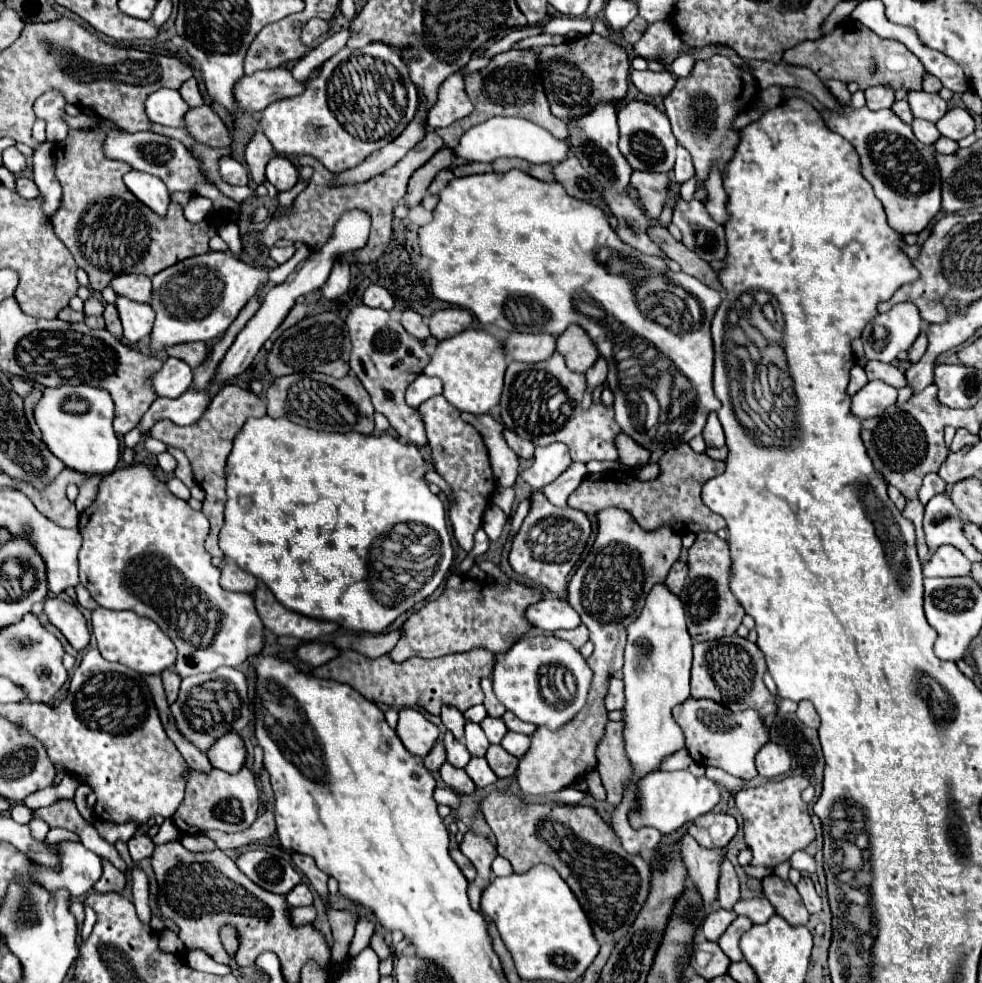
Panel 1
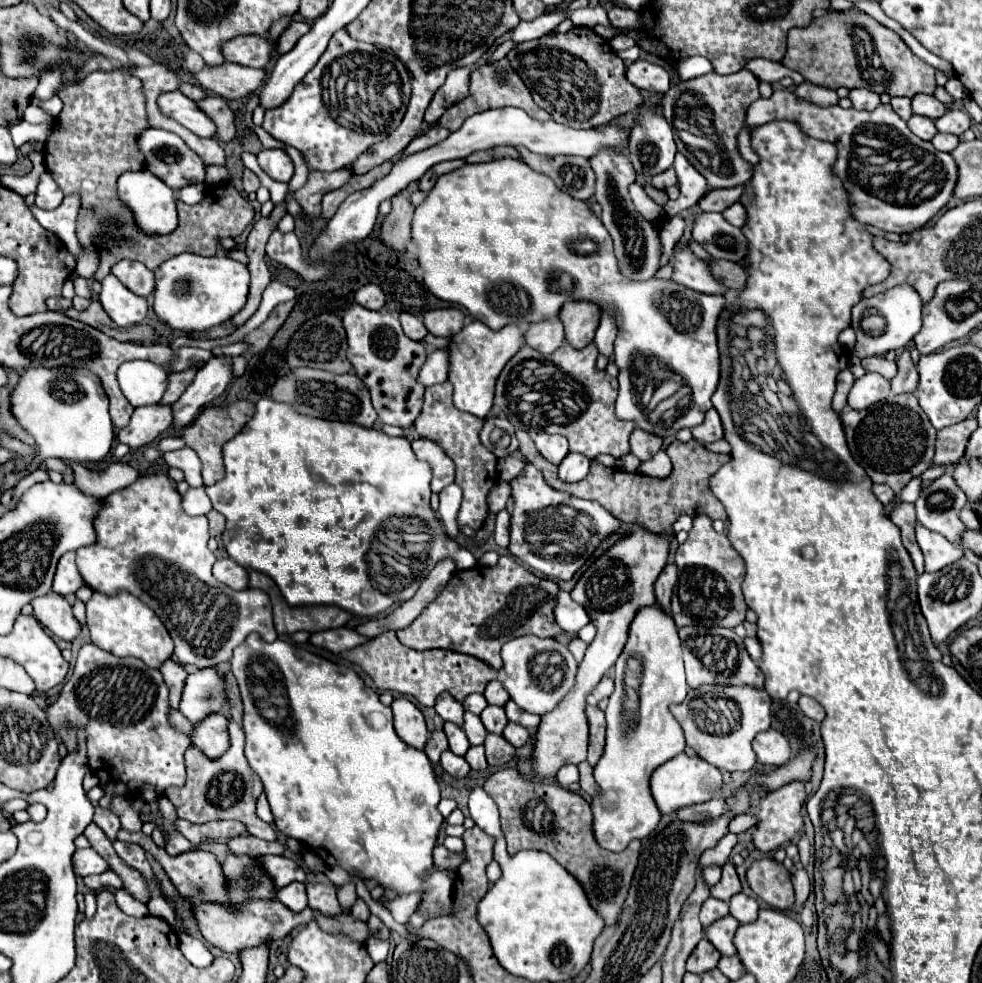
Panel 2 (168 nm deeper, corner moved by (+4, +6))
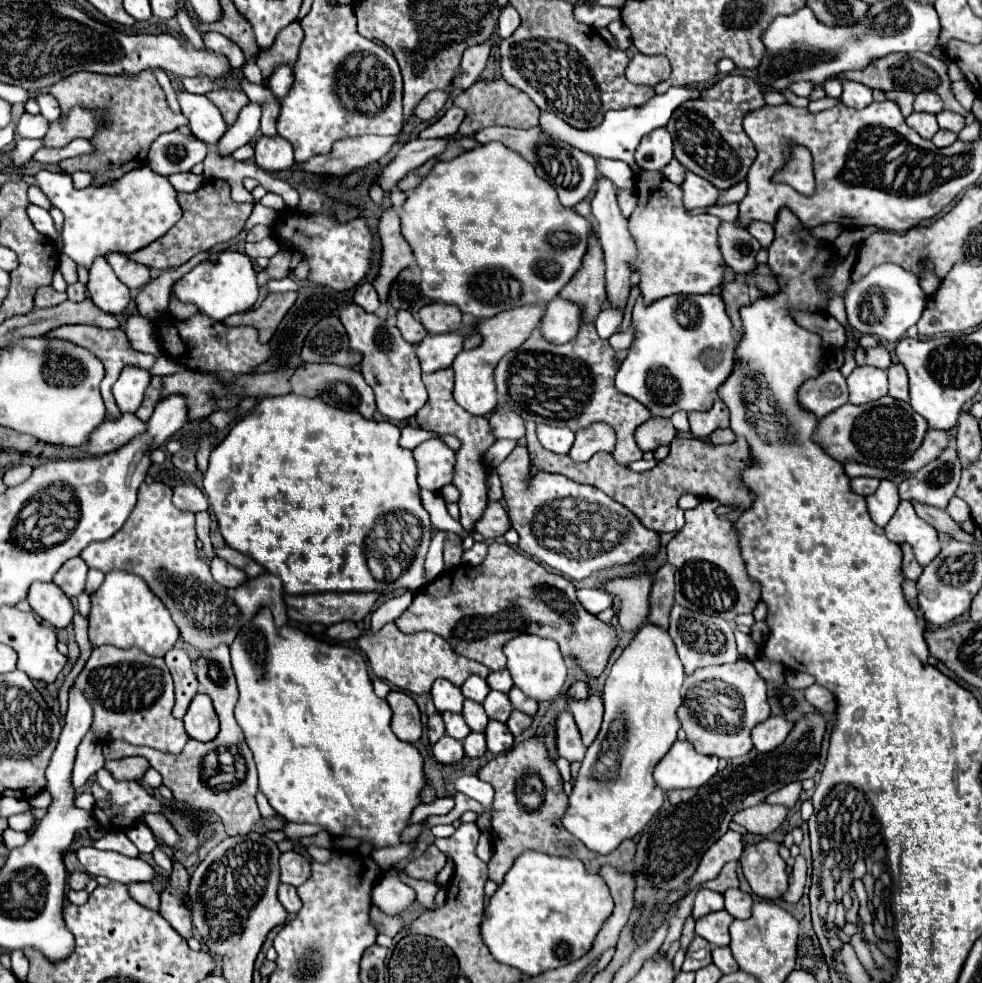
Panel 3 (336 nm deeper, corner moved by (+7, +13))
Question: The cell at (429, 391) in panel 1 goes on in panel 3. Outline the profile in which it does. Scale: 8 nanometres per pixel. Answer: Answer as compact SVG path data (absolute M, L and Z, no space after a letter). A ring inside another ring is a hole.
M468 325L462 331L452 331L452 333L442 333L442 335L432 335L426 337L424 341L418 343L416 355L420 359L422 371L424 373L434 373L440 369L448 369L454 361L454 357L462 351L462 341L464 335L472 333L472 325Z

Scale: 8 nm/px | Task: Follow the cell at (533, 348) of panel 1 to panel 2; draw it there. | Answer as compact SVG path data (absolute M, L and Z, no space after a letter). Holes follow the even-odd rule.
M549 318L537 324L531 324L525 332L525 344L533 346L541 354L555 352L565 342L565 330L559 318Z

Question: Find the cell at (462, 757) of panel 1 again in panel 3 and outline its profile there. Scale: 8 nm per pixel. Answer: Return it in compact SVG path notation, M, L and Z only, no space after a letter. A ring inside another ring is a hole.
M448 711L442 713L442 717L444 717L444 723L446 723L446 735L454 737L456 741L464 741L466 735L470 733L470 727L466 725L464 717L458 715L458 713L448 713Z

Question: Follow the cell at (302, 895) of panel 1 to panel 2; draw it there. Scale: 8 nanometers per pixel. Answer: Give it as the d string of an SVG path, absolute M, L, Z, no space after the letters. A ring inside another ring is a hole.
M293 882L285 888L281 888L277 892L277 900L281 904L285 904L289 910L293 912L301 912L307 908L307 892L305 892L305 884L301 882Z

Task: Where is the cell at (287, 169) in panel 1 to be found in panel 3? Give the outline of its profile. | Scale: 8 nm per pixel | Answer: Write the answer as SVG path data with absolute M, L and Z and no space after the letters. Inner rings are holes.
M260 135L254 145L254 159L260 165L260 169L268 173L278 173L294 167L294 155L292 145L282 137L266 137Z

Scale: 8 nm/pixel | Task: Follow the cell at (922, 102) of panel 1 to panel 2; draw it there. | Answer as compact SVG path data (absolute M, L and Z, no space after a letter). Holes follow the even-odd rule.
M917 94L913 98L913 114L921 114L921 116L935 120L935 118L941 118L945 112L947 112L947 106L941 104L935 96Z

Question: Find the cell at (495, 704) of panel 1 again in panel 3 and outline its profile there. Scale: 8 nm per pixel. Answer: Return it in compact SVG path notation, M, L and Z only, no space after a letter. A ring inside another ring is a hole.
M506 669L496 671L496 673L490 673L488 679L486 679L486 683L488 683L490 689L494 689L494 691L502 691L502 693L508 693L510 687L514 685L514 683L512 683L512 677L510 677L510 673L508 673Z

